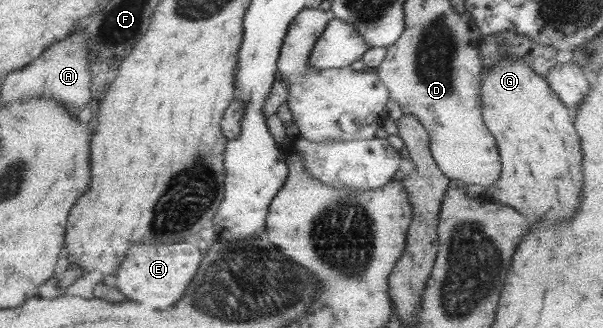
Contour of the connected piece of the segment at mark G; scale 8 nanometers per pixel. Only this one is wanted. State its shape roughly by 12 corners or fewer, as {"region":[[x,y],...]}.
{"region":[[522,60],[481,74],[499,178],[532,220],[579,208],[572,113]]}

